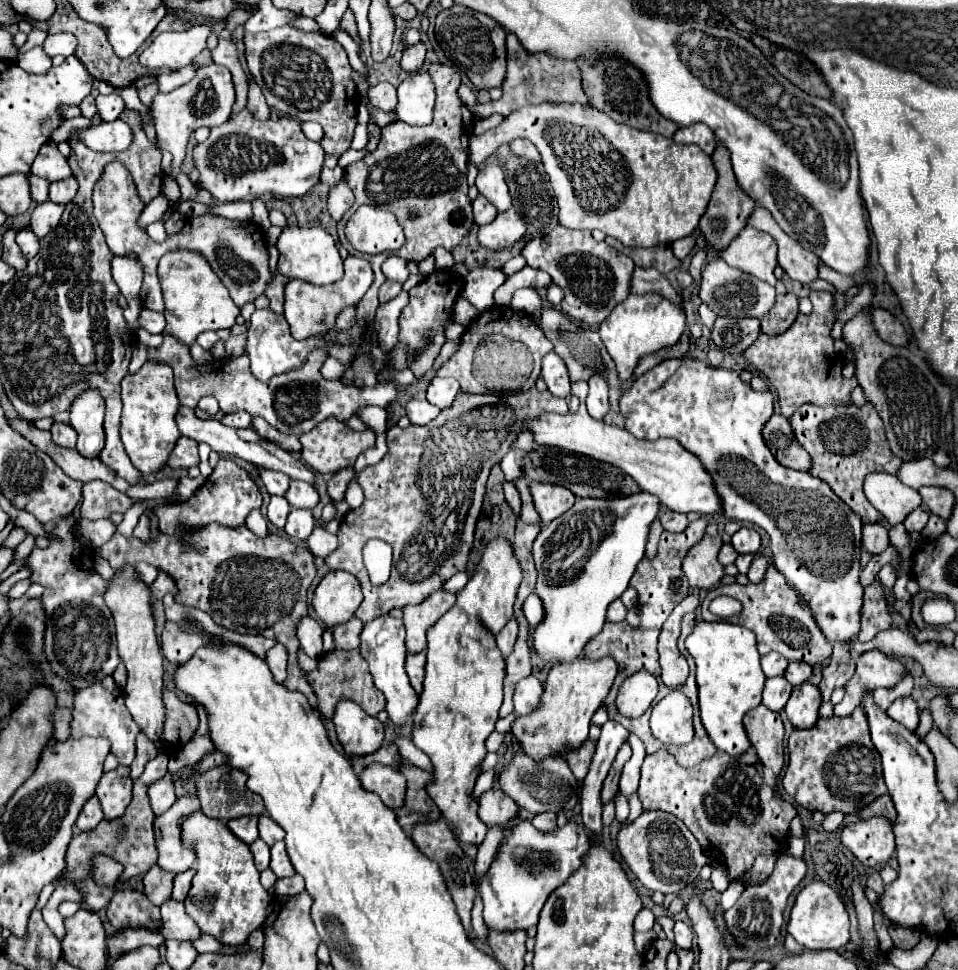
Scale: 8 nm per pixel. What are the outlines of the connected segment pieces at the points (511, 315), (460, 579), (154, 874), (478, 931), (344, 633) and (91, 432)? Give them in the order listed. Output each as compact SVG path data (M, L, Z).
M494 304L468 324L458 350L436 374L456 378L462 392L468 394L514 394L534 386L540 376L540 360L550 350L552 342L542 334L530 314Z
M456 572L446 584L444 584L444 590L450 590L450 592L458 592L466 586L468 582L468 574L466 572Z
M154 864L144 876L144 894L152 904L160 906L164 900L170 898L172 882L174 882L174 874L164 872L158 864Z
M476 896L474 900L474 908L472 908L472 930L478 936L480 942L486 942L486 924L482 920L482 900Z
M356 616L352 620L348 620L348 624L342 624L340 628L334 628L334 642L336 648L344 648L344 650L352 650L358 648L358 640L360 640L360 632L362 632L364 624L362 620L358 620Z
M82 392L72 402L69 419L70 426L78 432L76 450L86 458L96 458L104 448L104 400L100 400L100 392Z

